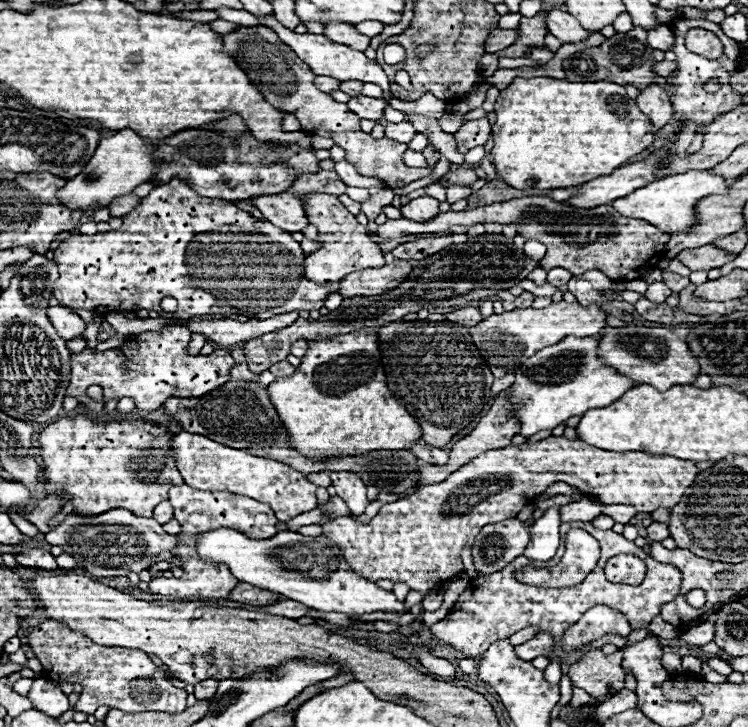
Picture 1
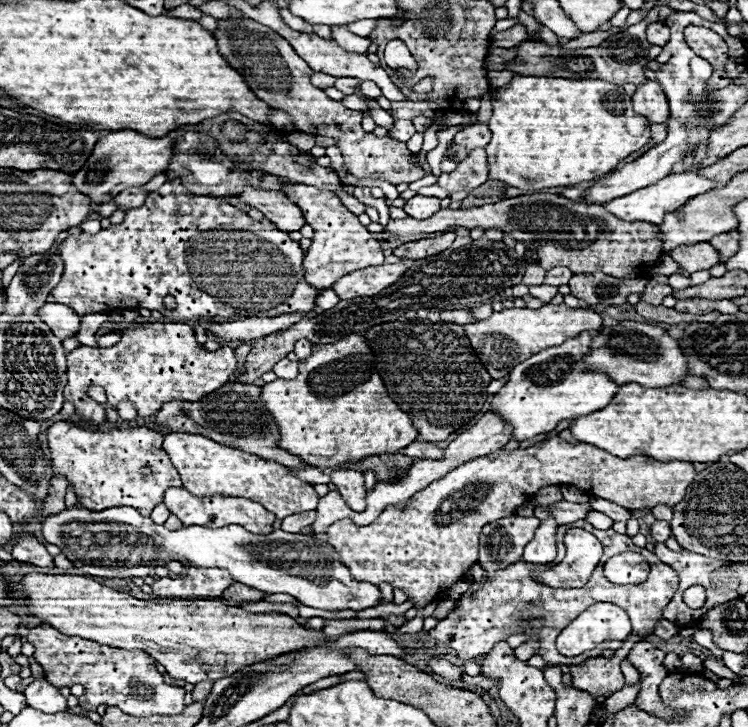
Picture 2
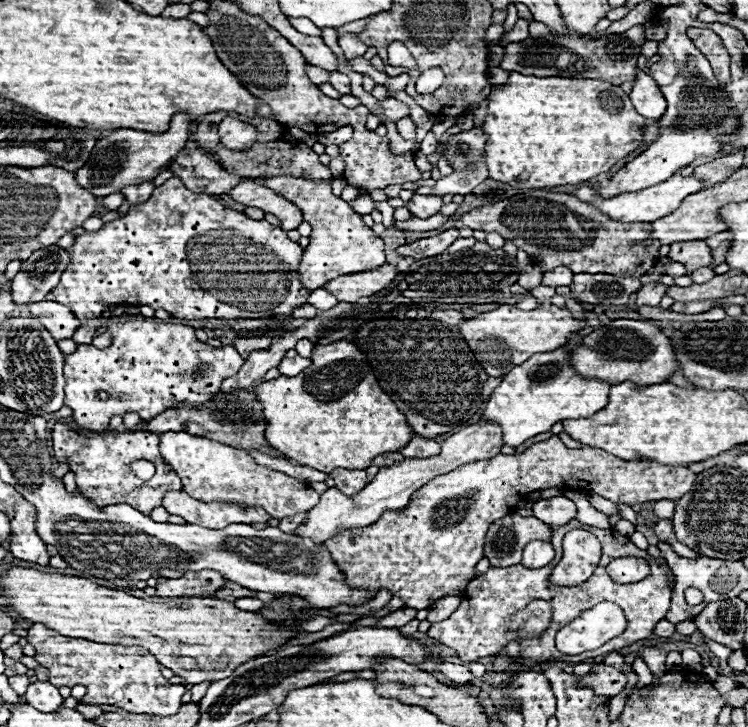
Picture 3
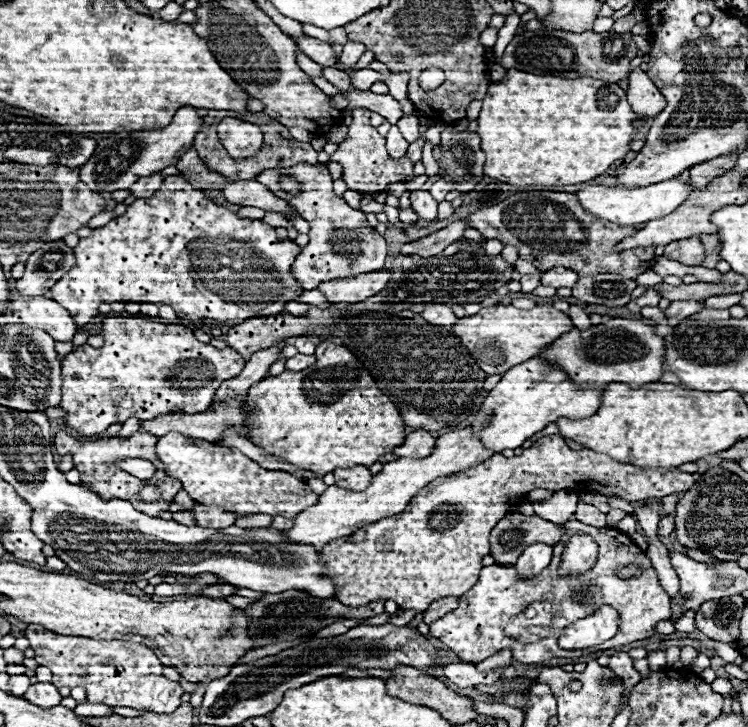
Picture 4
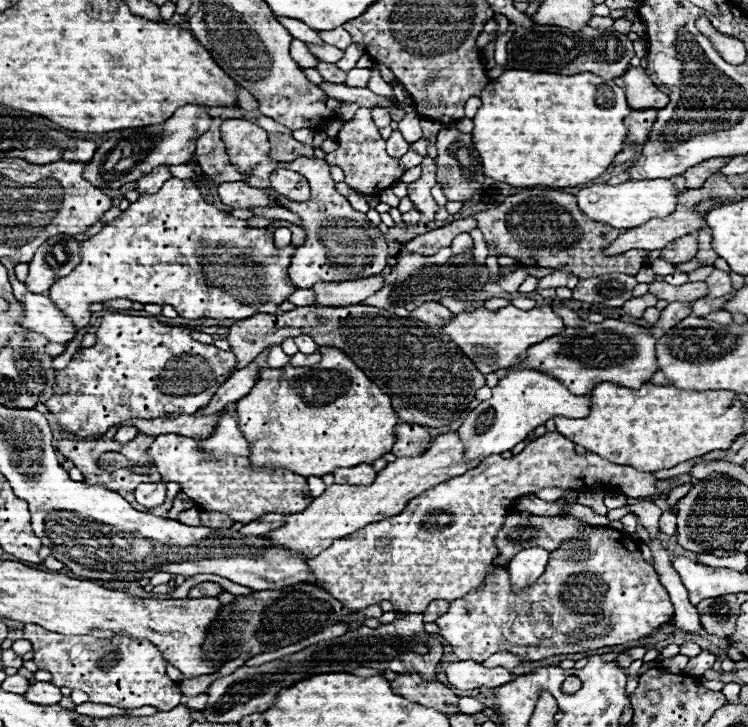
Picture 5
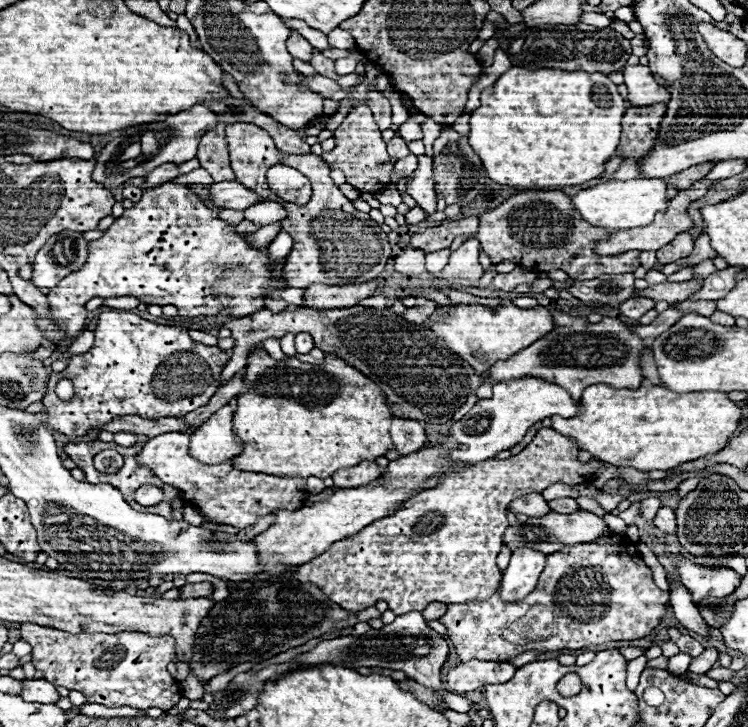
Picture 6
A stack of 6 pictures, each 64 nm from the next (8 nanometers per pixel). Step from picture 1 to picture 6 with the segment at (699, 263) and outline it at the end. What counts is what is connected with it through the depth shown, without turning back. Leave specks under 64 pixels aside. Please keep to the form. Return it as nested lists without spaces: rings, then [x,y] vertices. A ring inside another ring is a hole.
[[[684,232],[684,234],[678,234],[668,246],[660,248],[656,252],[656,258],[660,264],[672,264],[676,260],[690,256],[692,250],[694,250],[694,238],[688,232]]]

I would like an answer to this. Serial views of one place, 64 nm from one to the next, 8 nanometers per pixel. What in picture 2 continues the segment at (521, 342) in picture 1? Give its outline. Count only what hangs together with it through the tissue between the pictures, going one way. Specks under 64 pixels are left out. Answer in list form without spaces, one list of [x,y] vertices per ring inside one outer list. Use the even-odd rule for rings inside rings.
[[[546,304],[538,310],[530,308],[504,308],[502,312],[494,312],[486,320],[478,320],[474,324],[466,324],[466,336],[472,342],[476,354],[480,354],[482,364],[488,368],[492,378],[504,378],[512,372],[512,368],[532,354],[538,354],[544,348],[558,346],[566,338],[574,338],[582,332],[598,332],[602,328],[602,316],[590,308],[568,308],[566,304]]]

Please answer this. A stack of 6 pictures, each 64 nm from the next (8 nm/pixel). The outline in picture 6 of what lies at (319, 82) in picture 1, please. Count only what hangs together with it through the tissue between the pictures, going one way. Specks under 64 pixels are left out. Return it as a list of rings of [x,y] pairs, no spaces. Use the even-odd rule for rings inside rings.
[[[292,32],[290,38],[288,38],[288,52],[290,52],[294,58],[306,62],[306,64],[308,64],[310,58],[312,58],[312,46],[310,46],[302,36],[298,36],[296,32]]]

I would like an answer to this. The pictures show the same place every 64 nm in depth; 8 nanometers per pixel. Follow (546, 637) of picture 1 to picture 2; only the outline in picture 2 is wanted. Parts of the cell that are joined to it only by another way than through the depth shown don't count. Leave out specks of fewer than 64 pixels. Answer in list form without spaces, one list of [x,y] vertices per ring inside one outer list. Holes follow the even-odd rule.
[[[532,639],[516,648],[514,654],[519,660],[526,661],[535,655],[539,647],[538,639]]]

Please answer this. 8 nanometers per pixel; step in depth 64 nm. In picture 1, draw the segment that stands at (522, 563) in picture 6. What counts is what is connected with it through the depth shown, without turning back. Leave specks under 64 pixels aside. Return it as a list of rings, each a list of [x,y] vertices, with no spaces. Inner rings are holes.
[[[560,506],[546,508],[542,518],[538,518],[530,528],[530,542],[524,550],[524,556],[540,562],[554,558],[560,542],[560,524]]]

